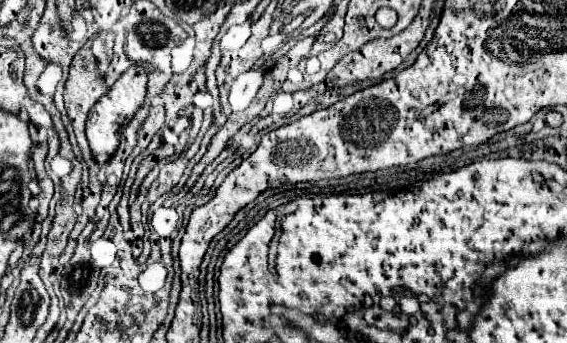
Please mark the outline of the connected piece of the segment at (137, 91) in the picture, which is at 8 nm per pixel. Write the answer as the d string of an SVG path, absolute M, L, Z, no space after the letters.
M131 65L117 81L115 85L101 97L97 99L97 105L93 105L93 109L89 111L87 123L85 123L85 133L87 133L87 141L91 147L91 153L97 157L101 153L113 155L117 145L119 145L119 131L121 127L135 115L135 111L143 105L145 99L145 91L147 91L147 73L141 65Z

